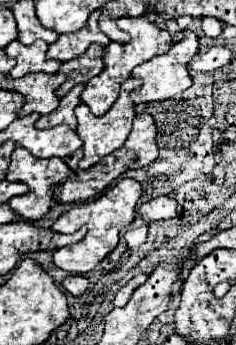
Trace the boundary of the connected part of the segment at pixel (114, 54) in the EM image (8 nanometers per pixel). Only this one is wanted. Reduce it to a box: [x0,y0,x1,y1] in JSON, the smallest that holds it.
[81,16,171,116]

